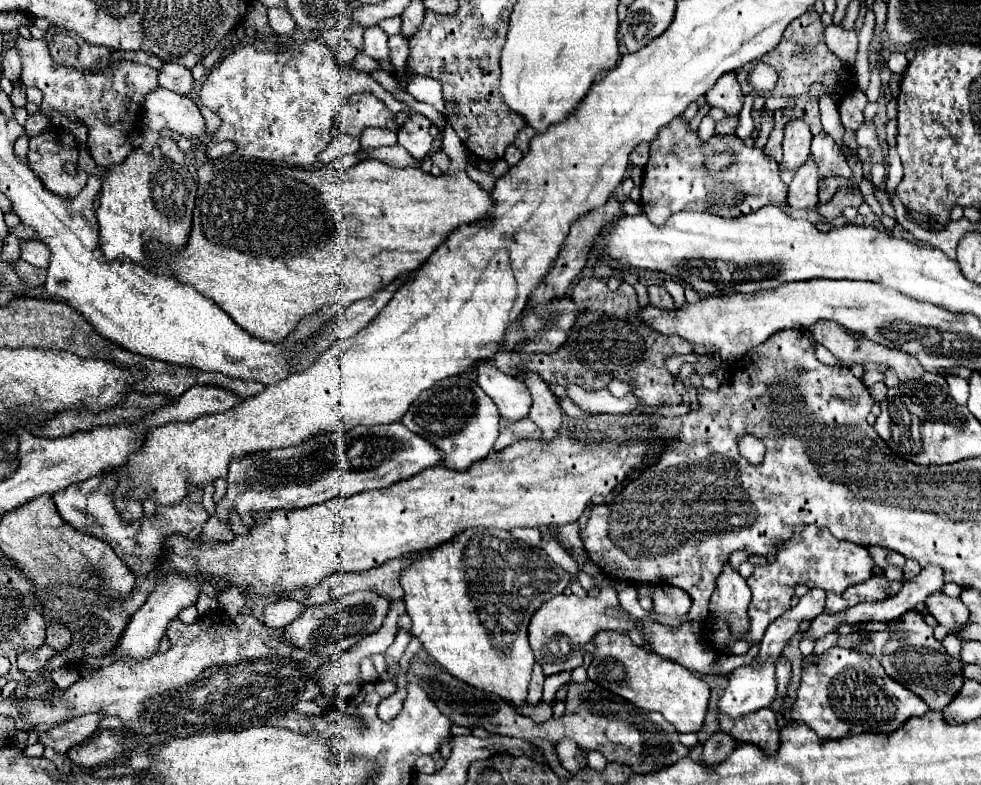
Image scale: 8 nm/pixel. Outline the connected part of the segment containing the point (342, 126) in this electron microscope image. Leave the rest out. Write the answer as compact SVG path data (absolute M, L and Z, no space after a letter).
M370 92L348 96L334 124L342 134L348 134L354 138L360 138L362 130L368 126L398 130L396 116L386 108L386 104L380 98L376 98Z

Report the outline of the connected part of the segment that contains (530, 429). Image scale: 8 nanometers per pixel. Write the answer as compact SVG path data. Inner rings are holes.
M530 418L518 420L518 422L510 422L510 420L500 420L500 436L494 444L494 450L502 450L506 446L510 446L514 440L524 440L524 438L540 438L540 428L536 428L536 424L530 422Z

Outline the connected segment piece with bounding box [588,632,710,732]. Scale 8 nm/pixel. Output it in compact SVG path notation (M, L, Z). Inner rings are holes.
M600 632L592 638L592 644L594 652L588 666L588 678L592 682L644 710L660 712L678 732L698 732L702 728L710 686L694 672L688 672L684 666L636 646L628 634L622 632Z

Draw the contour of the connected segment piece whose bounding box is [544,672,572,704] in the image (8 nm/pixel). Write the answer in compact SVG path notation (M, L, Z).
M562 672L562 674L556 674L556 676L550 676L544 680L544 702L552 704L554 698L556 698L556 692L562 684L568 684L570 682L570 674L572 672Z

